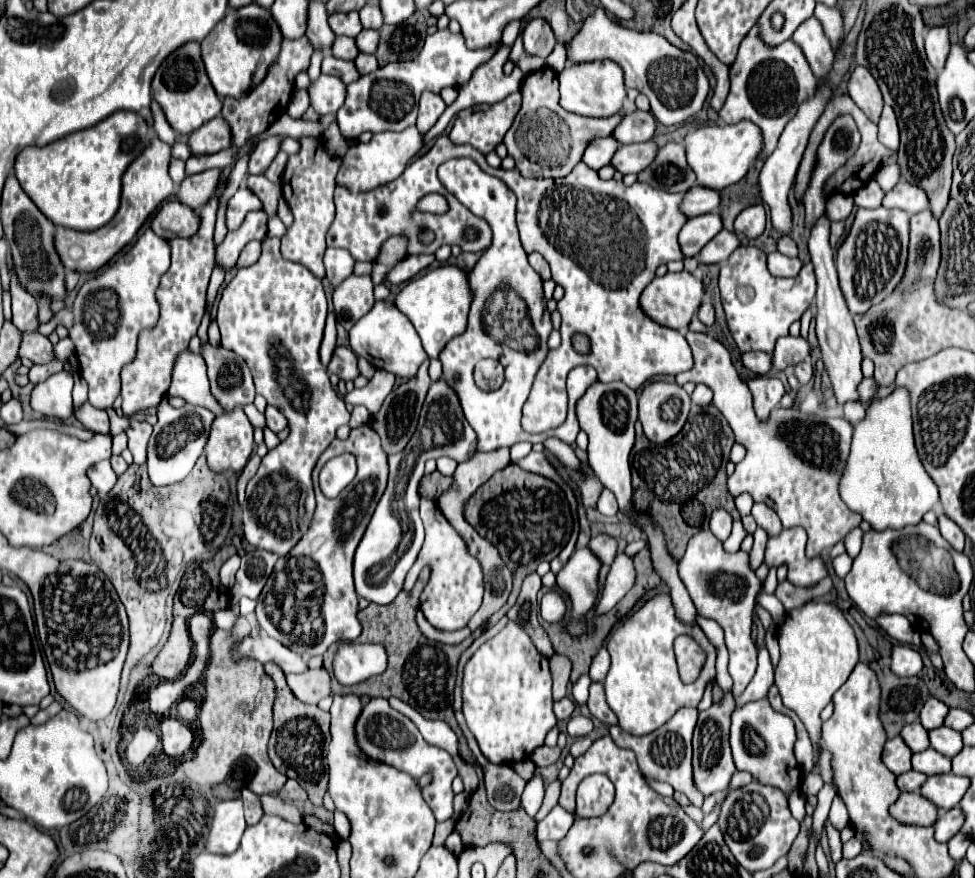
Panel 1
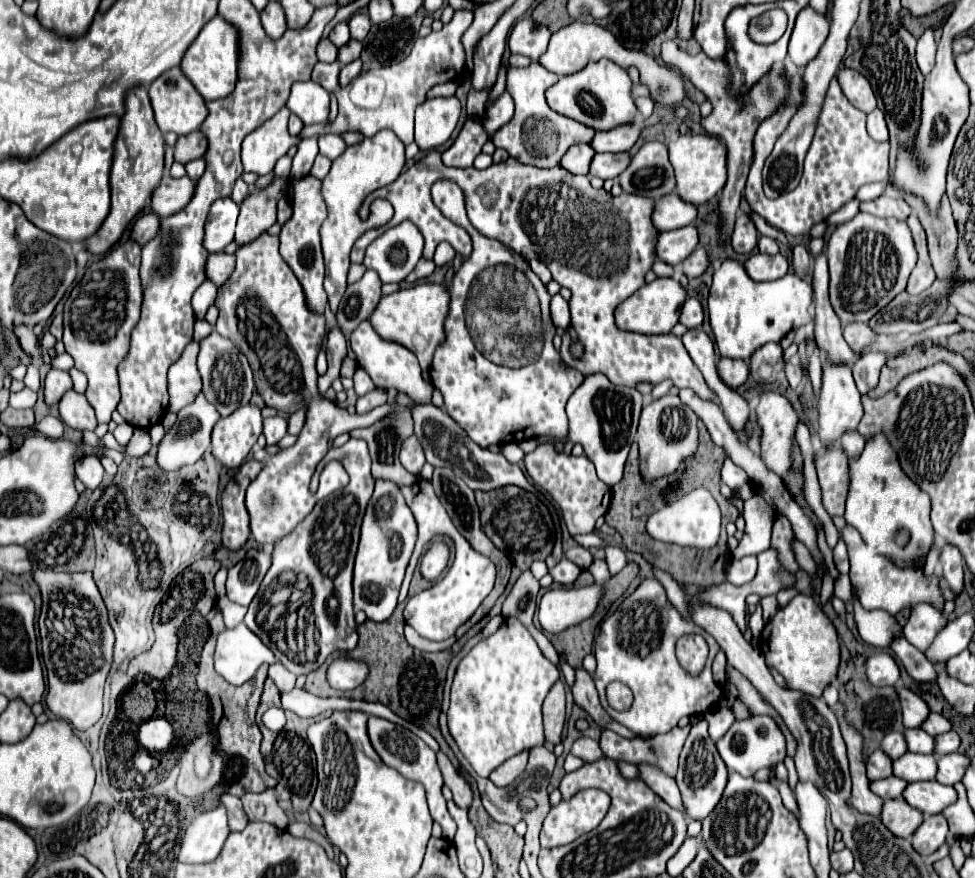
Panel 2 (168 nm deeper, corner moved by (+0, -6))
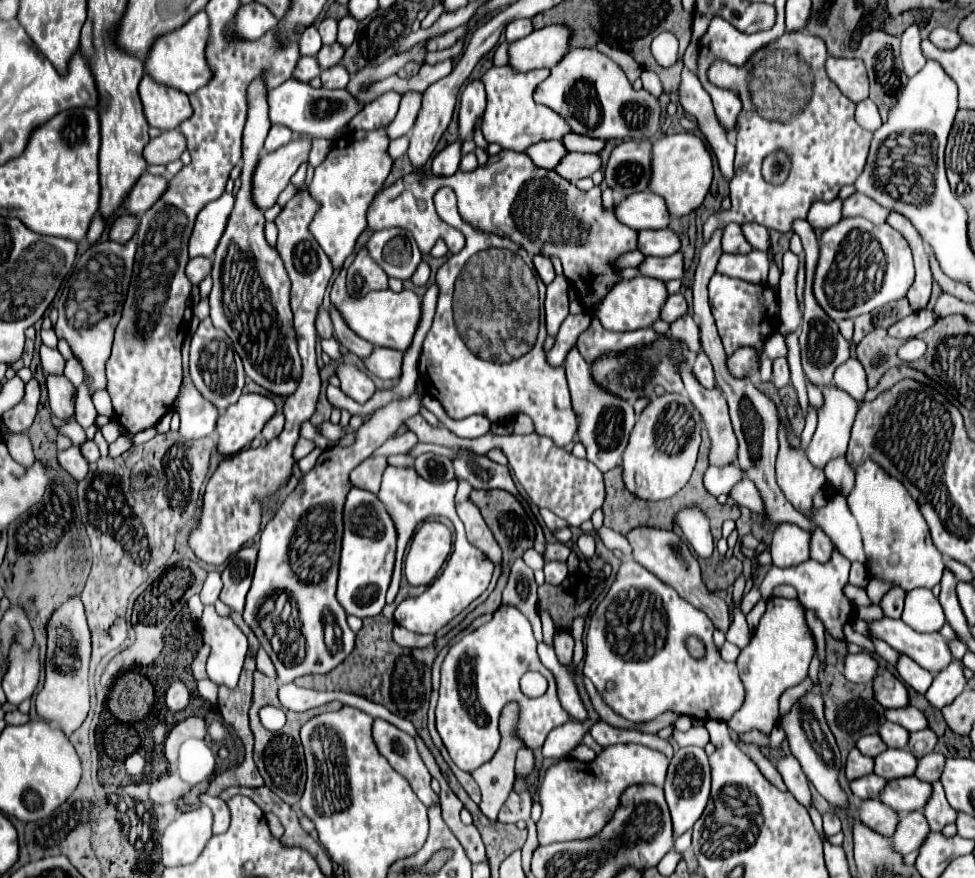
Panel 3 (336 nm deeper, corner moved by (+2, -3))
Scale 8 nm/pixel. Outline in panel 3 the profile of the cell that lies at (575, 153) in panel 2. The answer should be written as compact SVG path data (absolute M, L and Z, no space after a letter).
M539 141L531 145L531 149L525 149L523 153L529 155L535 165L543 169L553 169L561 161L561 157L567 153L567 149L563 147L561 141Z

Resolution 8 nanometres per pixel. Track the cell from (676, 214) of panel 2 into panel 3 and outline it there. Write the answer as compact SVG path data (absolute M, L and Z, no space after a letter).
M649 191L633 193L615 203L615 217L635 231L665 229L669 225L669 211L665 201Z

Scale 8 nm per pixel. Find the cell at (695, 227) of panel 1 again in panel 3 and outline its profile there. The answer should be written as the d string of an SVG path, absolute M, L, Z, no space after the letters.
M671 229L639 231L637 233L637 241L639 241L639 251L643 255L653 255L653 257L673 255L681 247L679 237Z

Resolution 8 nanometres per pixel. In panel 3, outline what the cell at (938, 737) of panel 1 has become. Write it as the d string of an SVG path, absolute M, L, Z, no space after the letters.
M885 721L881 727L879 727L879 733L877 733L883 743L887 747L895 747L895 749L907 749L907 741L909 741L909 731L903 729L901 725L895 725L895 723L889 723Z

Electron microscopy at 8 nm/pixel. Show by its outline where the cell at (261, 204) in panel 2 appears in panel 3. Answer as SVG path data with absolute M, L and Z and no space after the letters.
M293 137L287 145L273 153L265 153L253 175L253 201L257 207L267 209L275 205L279 193L289 185L299 165L309 161L311 137Z

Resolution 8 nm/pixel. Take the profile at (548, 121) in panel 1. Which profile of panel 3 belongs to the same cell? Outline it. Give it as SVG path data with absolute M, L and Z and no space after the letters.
M507 65L505 67L491 67L487 73L481 75L481 81L487 91L487 111L483 115L481 131L487 139L487 143L499 143L503 149L513 151L525 151L535 141L549 141L549 139L561 139L571 129L549 107L537 105L533 101L535 87L547 79L547 69L533 69L527 73L513 73Z

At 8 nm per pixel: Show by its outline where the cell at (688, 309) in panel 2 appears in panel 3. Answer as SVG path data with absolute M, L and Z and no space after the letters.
M675 293L675 295L669 295L663 309L661 309L661 319L667 321L667 323L673 323L675 319L679 319L681 315L687 313L687 303L683 299L683 295Z

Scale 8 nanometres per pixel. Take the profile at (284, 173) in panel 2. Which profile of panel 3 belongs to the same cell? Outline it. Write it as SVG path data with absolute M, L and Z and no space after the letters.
M273 125L271 131L269 131L269 135L267 135L267 141L265 141L265 151L279 149L281 145L289 143L291 137L293 137L293 131L291 129L287 129L283 125Z

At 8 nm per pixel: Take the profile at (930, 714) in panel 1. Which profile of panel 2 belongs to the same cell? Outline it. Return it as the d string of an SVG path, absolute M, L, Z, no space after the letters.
M899 688L899 698L901 698L901 708L903 708L905 728L921 728L921 724L931 714L925 700L907 688Z

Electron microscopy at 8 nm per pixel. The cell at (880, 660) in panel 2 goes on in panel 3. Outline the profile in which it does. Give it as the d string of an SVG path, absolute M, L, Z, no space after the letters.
M857 653L857 655L847 655L843 663L843 675L851 683L865 683L869 685L873 677L877 675L877 661L869 653Z

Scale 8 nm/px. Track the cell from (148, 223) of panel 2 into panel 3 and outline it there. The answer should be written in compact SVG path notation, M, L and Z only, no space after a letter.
M121 213L119 217L115 217L109 229L109 239L117 243L127 243L135 231L137 231L137 217L129 213Z

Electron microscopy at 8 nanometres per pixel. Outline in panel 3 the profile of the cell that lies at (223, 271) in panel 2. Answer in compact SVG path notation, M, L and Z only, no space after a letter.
M195 257L187 263L187 279L193 283L193 285L199 285L205 275L211 273L211 259L205 259L205 257Z

